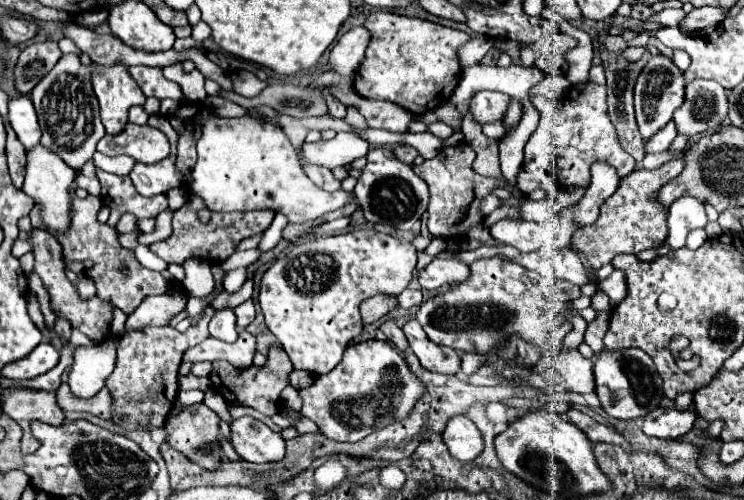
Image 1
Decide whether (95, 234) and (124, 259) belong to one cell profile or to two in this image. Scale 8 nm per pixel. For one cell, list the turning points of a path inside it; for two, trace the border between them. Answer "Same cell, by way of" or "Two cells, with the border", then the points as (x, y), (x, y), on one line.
Same cell, by way of (94, 256), (105, 258)

